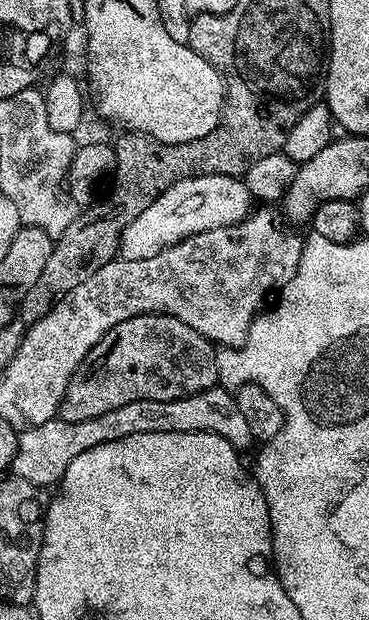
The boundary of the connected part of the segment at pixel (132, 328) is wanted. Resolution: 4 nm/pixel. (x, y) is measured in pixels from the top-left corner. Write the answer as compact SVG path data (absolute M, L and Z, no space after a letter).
M135 316L126 322L118 322L90 350L79 372L72 375L66 386L66 394L60 403L59 419L66 422L86 422L102 414L110 414L130 402L139 400L177 400L217 387L220 379L218 352L211 340L198 330L186 326L173 316Z

